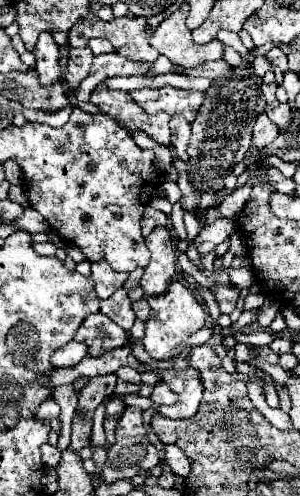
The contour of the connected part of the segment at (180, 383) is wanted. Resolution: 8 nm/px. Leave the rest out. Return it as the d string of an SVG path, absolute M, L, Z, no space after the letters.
M147 364L144 366L154 372L171 390L175 390L179 394L177 404L159 406L159 414L179 420L179 418L191 418L197 412L201 396L203 396L203 382L201 382L199 372L195 368L189 366L185 370L170 372L170 370L152 368Z

